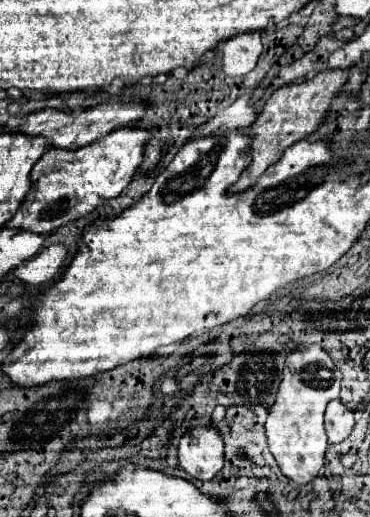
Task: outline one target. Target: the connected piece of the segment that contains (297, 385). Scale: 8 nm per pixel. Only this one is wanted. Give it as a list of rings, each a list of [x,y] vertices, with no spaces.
[[[301,344],[285,360],[283,380],[277,390],[275,404],[269,410],[265,432],[273,458],[277,460],[281,472],[291,478],[295,484],[309,484],[319,470],[323,468],[327,434],[323,426],[325,406],[331,398],[339,398],[341,372],[335,366],[333,358],[313,344]]]

